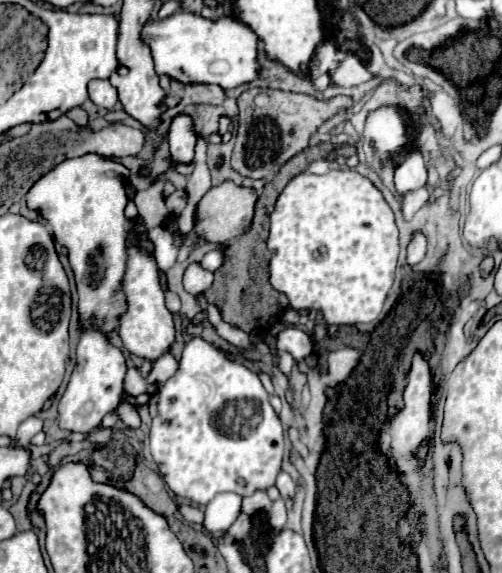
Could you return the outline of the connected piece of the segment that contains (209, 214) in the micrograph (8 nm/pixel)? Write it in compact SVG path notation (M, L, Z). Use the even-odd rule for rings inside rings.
M226 181L226 183L218 185L218 187L212 187L196 207L196 221L194 221L192 231L186 235L186 239L196 241L196 239L202 237L208 243L220 243L222 245L226 241L232 241L232 239L244 235L250 229L256 199L258 197L256 197L256 193L252 189L238 187L238 185L230 183L230 181Z

